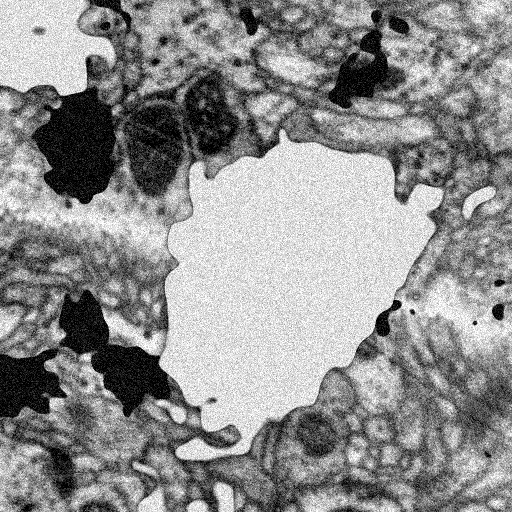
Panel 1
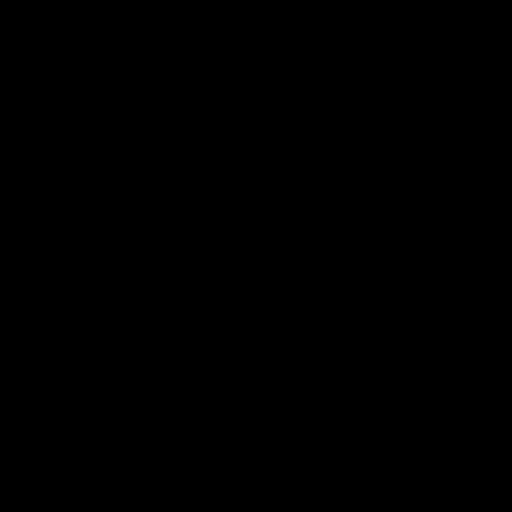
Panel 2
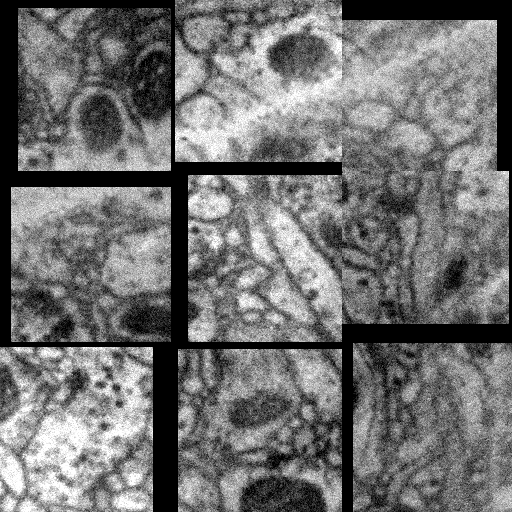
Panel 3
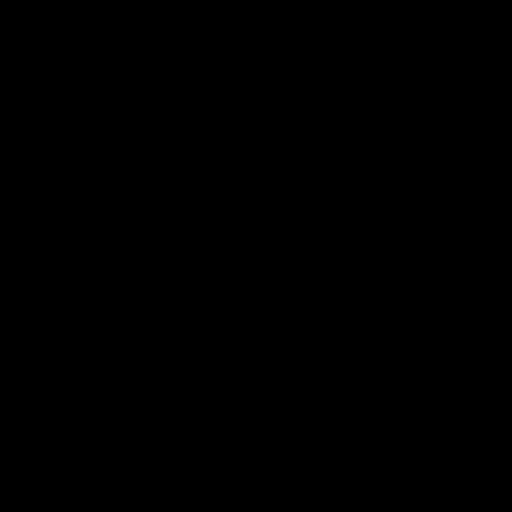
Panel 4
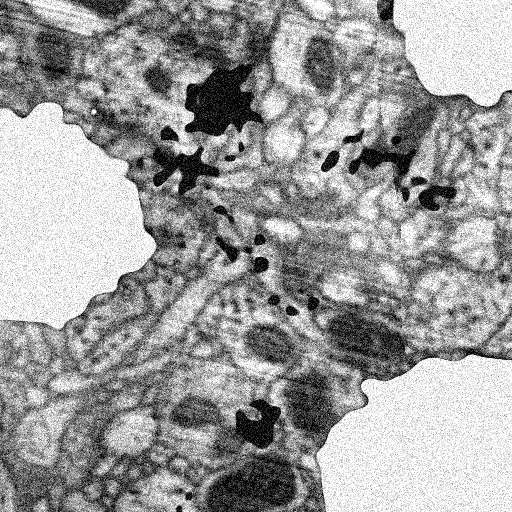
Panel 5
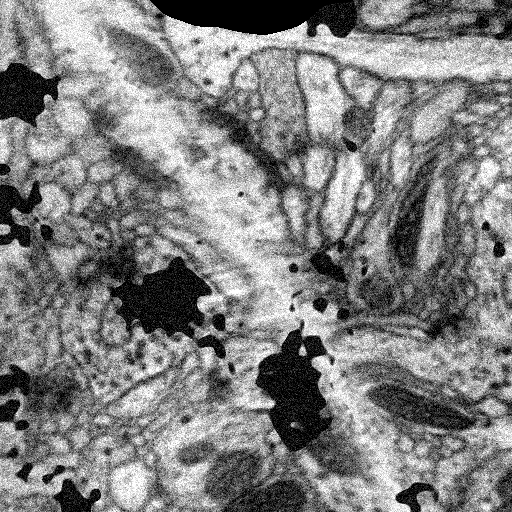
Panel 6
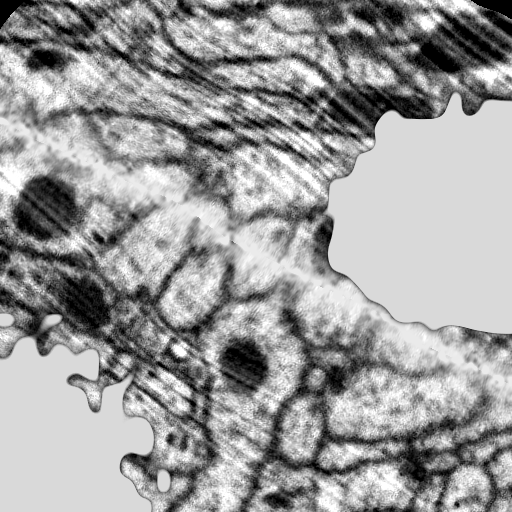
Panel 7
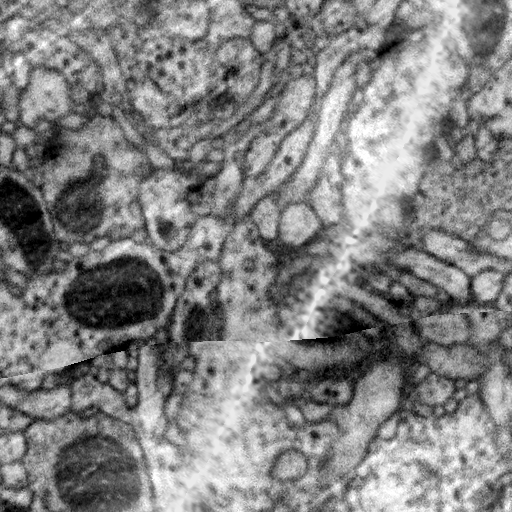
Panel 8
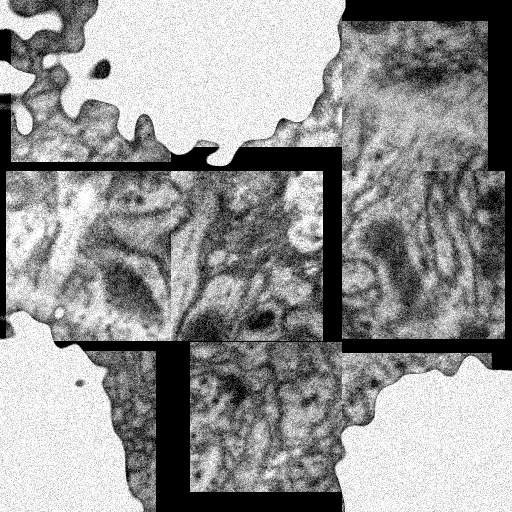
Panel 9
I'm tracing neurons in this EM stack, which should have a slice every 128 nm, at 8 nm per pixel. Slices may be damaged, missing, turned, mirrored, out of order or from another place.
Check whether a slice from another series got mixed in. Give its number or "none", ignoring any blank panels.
7

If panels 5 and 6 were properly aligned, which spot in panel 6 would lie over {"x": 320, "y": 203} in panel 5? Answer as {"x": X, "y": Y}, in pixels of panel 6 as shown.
{"x": 373, "y": 289}

